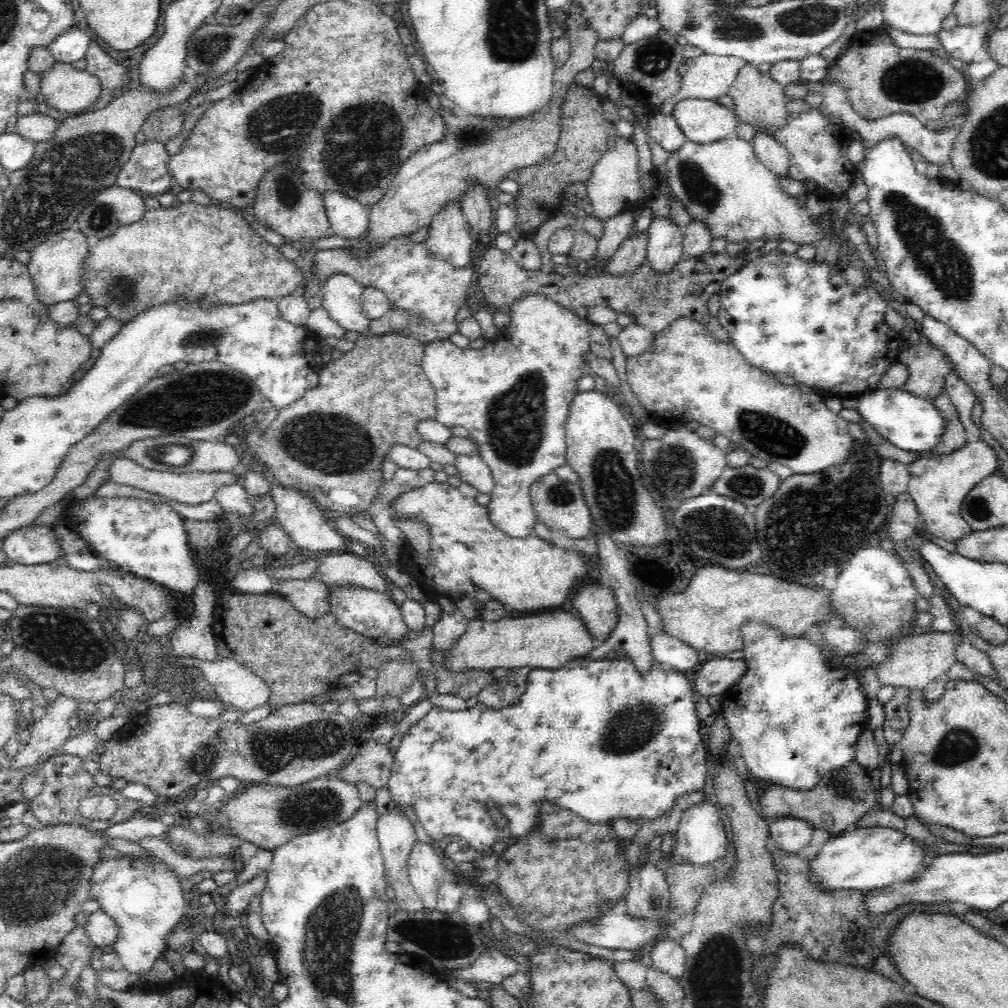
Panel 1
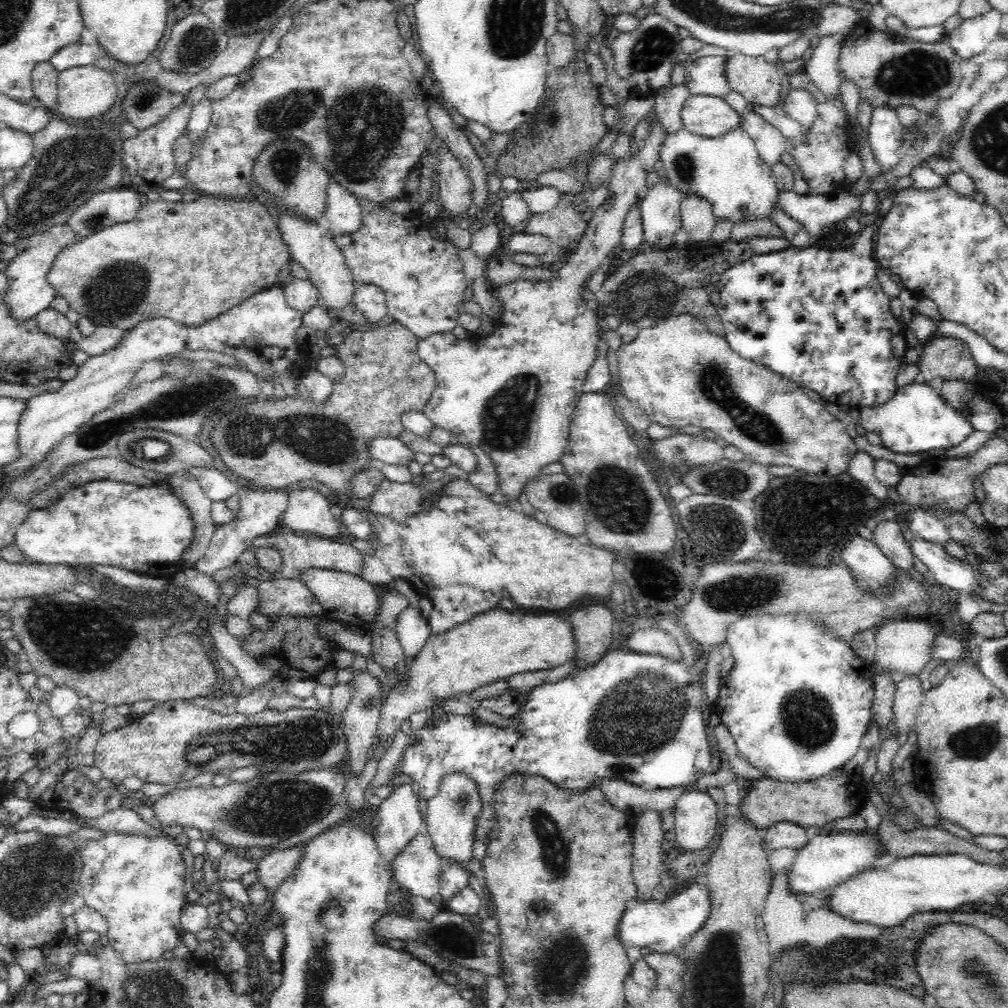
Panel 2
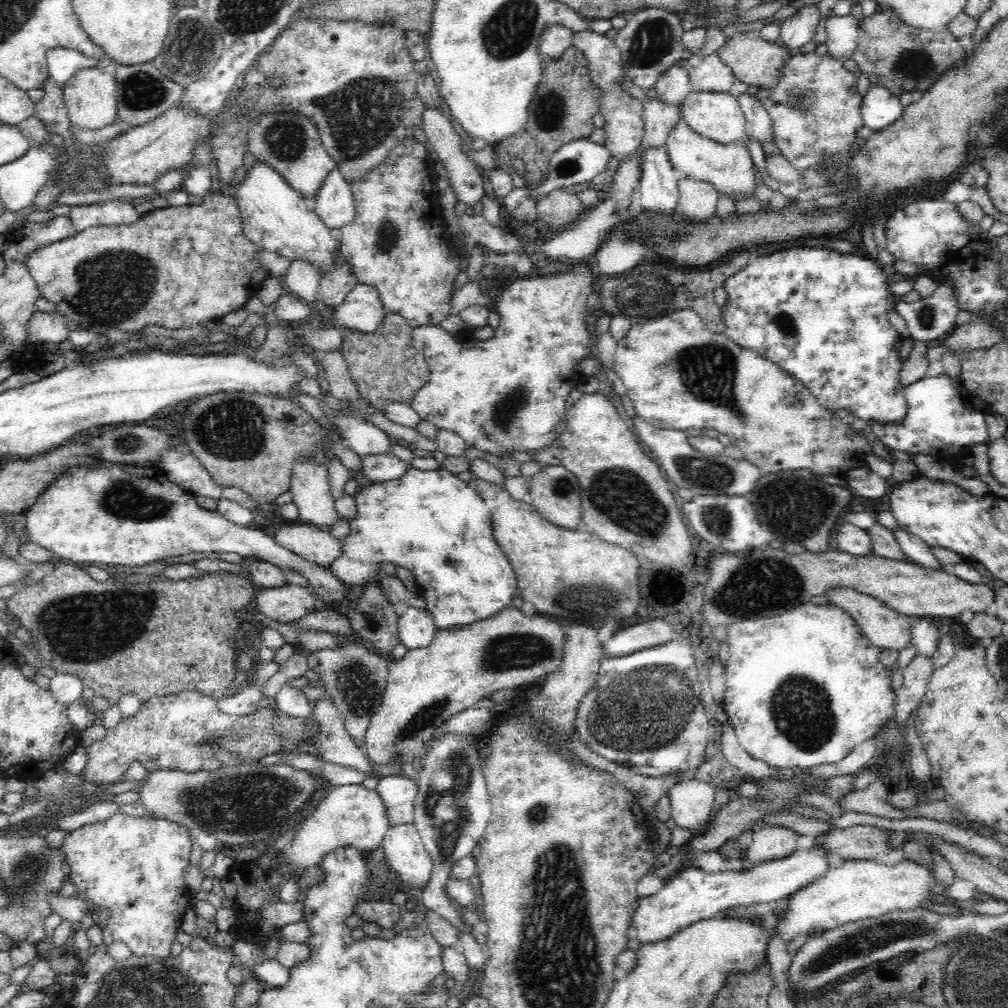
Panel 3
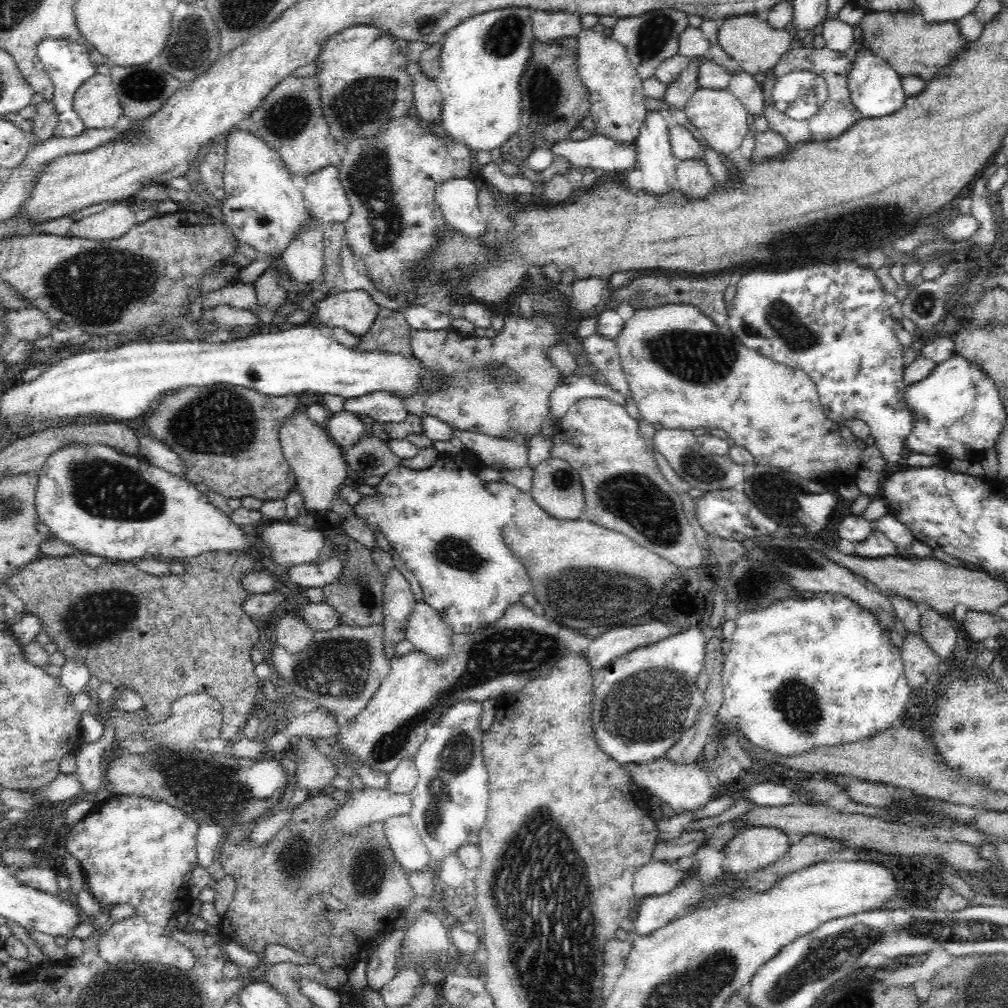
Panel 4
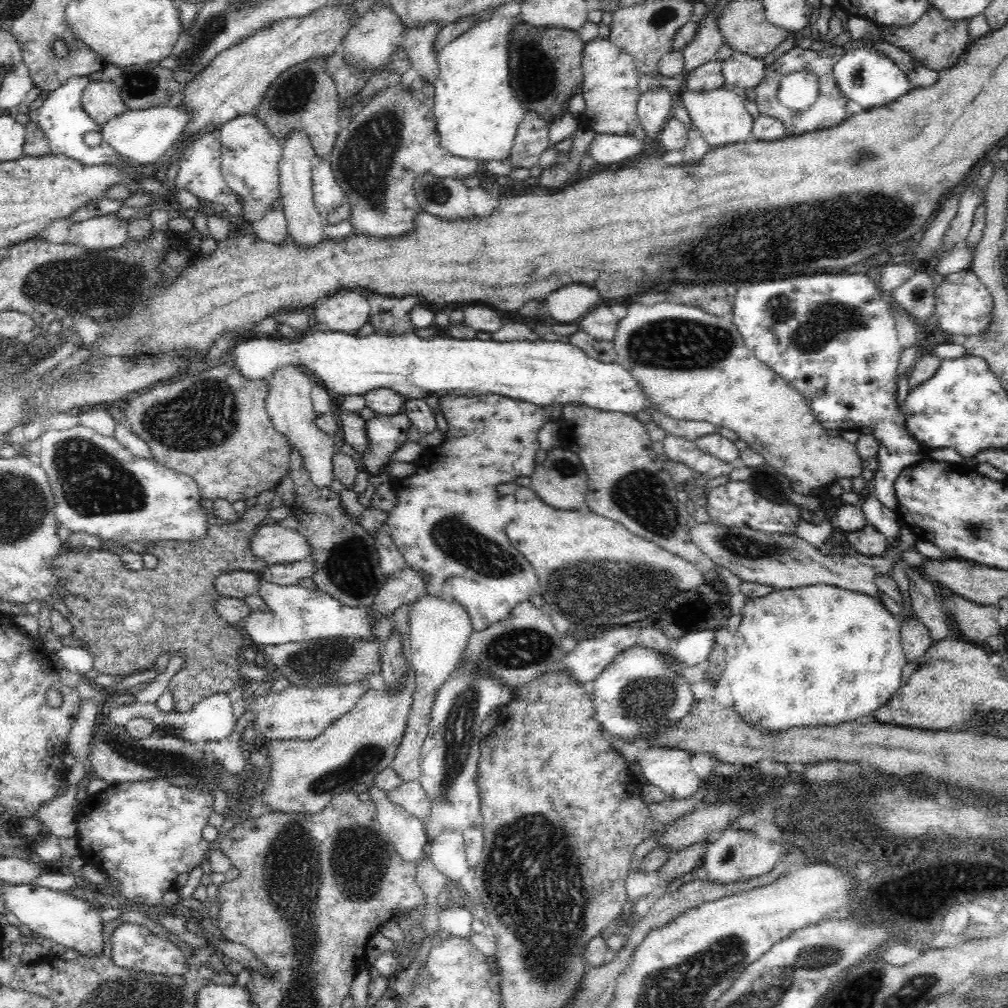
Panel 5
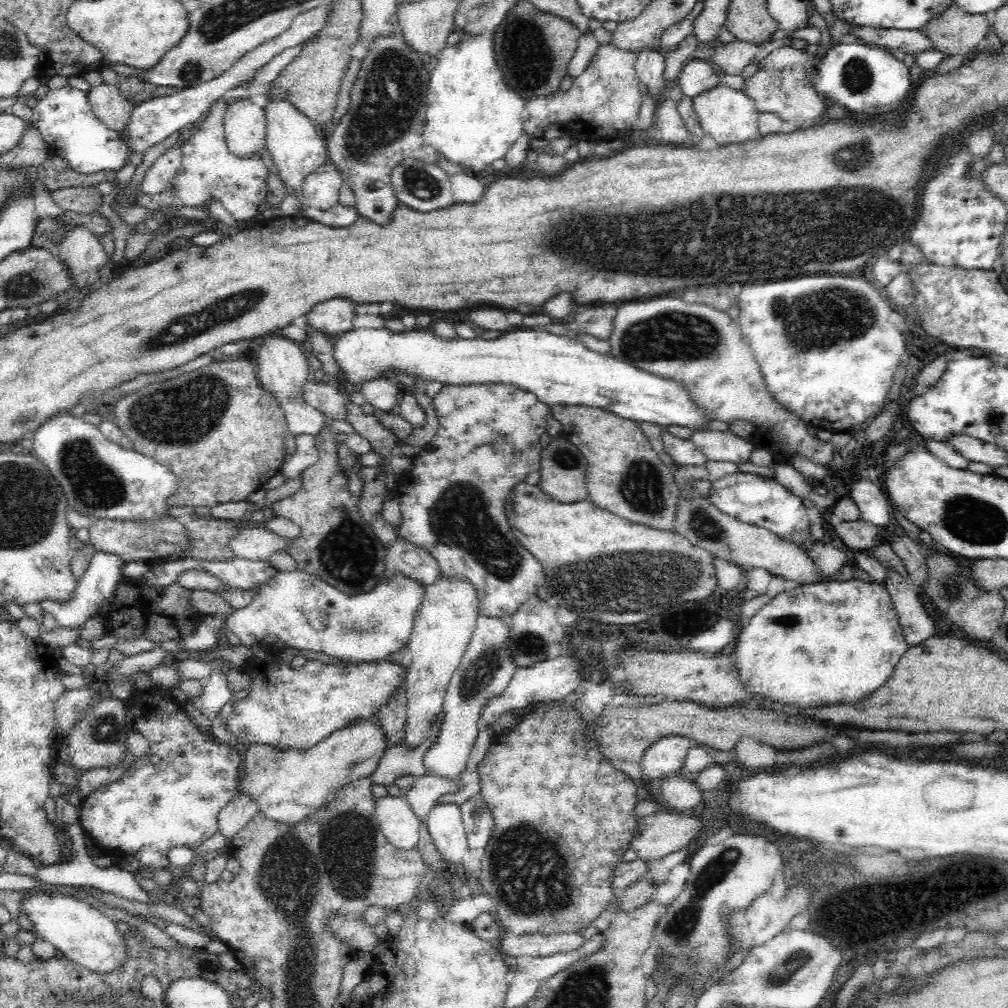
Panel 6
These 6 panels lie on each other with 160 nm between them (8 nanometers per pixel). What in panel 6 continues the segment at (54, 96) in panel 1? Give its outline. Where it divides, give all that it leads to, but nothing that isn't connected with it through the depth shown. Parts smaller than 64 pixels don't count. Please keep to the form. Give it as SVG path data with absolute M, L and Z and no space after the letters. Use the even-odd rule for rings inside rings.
M101 83L87 91L88 104L94 114L108 127L117 133L128 124L134 104L118 87Z

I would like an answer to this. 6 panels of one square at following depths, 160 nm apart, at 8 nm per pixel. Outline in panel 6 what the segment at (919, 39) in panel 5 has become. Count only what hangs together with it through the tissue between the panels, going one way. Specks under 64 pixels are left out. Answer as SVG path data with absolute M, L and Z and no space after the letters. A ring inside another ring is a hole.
M952 3L946 11L924 24L920 32L932 42L932 49L947 57L966 58L985 38L990 26L989 16L967 13Z

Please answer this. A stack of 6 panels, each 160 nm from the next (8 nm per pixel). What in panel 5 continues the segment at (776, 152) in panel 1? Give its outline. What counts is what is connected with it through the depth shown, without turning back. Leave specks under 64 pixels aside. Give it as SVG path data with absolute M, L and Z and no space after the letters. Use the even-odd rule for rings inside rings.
M734 51L732 56L723 62L722 74L725 85L732 84L745 91L755 89L765 75L764 61Z

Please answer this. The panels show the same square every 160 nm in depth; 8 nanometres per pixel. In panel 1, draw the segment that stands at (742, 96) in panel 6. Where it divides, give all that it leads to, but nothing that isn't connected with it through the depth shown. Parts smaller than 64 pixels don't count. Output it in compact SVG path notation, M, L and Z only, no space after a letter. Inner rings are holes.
M704 99L680 100L673 105L670 115L688 141L708 144L730 136L738 120L727 107Z

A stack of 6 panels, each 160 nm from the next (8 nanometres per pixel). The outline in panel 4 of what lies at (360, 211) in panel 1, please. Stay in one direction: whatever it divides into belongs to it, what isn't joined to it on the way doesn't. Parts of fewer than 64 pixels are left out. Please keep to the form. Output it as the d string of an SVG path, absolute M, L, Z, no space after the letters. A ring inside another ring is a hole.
M336 165L321 168L308 175L306 180L307 186L303 190L305 204L324 229L332 223L346 222L352 209Z

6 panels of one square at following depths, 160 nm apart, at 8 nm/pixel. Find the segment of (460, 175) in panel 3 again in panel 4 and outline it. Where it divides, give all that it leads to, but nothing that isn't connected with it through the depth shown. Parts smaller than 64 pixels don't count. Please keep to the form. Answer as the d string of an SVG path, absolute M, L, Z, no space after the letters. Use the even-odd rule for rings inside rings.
M418 72L413 77L413 99L418 118L428 125L441 125L441 106L443 97L430 77Z

